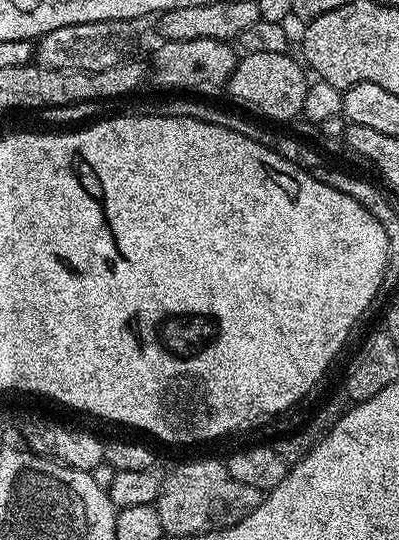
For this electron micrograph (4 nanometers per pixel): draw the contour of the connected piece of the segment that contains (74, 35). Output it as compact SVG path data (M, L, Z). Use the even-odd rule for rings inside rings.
M125 19L61 25L61 29L53 29L39 38L33 51L34 62L40 67L48 67L58 71L100 71L101 69L116 67L118 63L132 58L131 50L135 47L135 31L131 27L134 26Z

